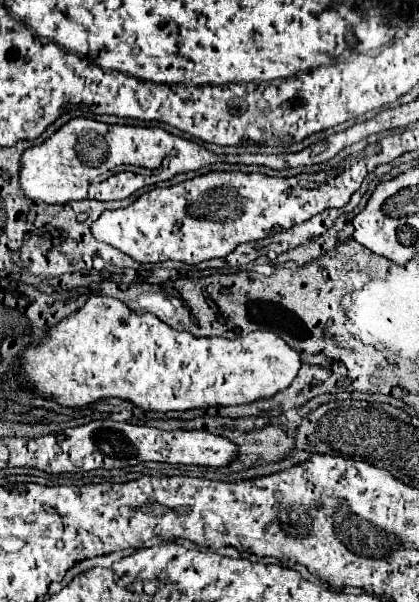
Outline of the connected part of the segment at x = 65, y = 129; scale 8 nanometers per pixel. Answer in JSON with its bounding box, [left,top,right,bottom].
[21,118,225,204]

